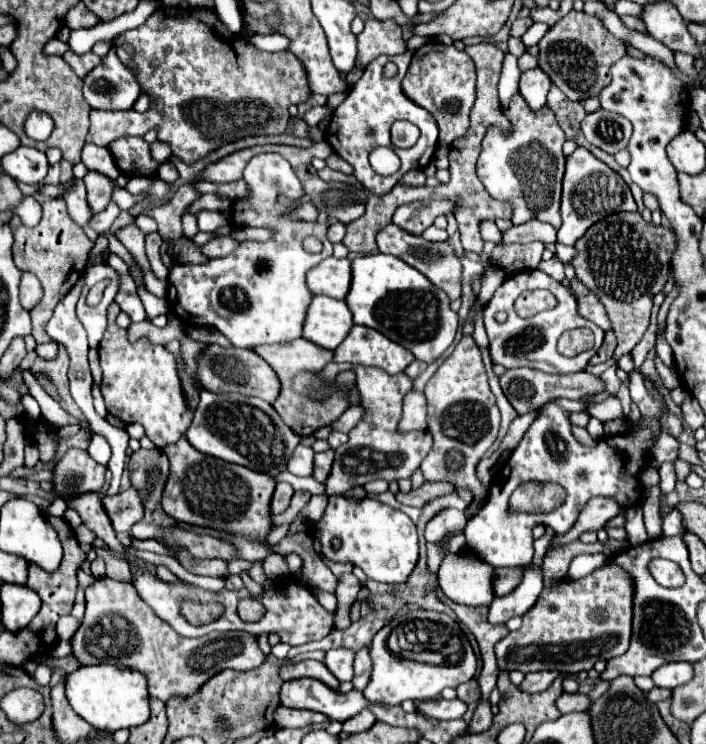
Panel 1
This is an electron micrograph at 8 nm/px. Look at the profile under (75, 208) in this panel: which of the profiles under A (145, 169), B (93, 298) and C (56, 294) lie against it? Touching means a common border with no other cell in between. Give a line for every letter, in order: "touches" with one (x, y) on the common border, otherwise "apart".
A: apart
B: apart
C: touches (75, 221)

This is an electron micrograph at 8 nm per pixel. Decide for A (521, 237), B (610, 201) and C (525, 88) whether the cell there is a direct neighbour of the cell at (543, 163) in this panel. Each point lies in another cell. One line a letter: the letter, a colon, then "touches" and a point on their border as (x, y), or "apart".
A: touches (537, 220)
B: touches (561, 193)
C: touches (528, 105)

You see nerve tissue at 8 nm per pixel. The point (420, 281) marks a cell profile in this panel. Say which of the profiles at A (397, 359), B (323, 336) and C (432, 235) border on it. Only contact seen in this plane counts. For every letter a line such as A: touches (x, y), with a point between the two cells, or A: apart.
A: touches (387, 337)
B: touches (349, 310)
C: apart

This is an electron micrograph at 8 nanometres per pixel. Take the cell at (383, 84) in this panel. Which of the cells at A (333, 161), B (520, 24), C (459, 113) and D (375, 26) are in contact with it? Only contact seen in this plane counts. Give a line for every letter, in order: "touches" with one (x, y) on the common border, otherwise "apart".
A: touches (344, 161)
B: apart
C: touches (417, 103)
D: touches (386, 55)

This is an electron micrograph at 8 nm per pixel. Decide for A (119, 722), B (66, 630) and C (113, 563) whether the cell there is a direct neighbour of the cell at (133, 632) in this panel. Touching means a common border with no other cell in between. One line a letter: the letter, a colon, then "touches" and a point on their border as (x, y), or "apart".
A: touches (124, 667)
B: touches (75, 631)
C: touches (117, 580)

